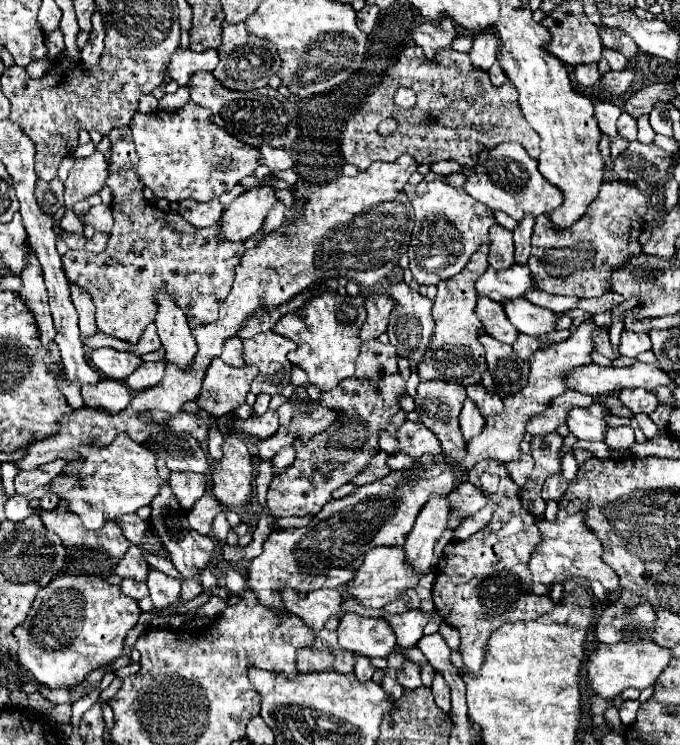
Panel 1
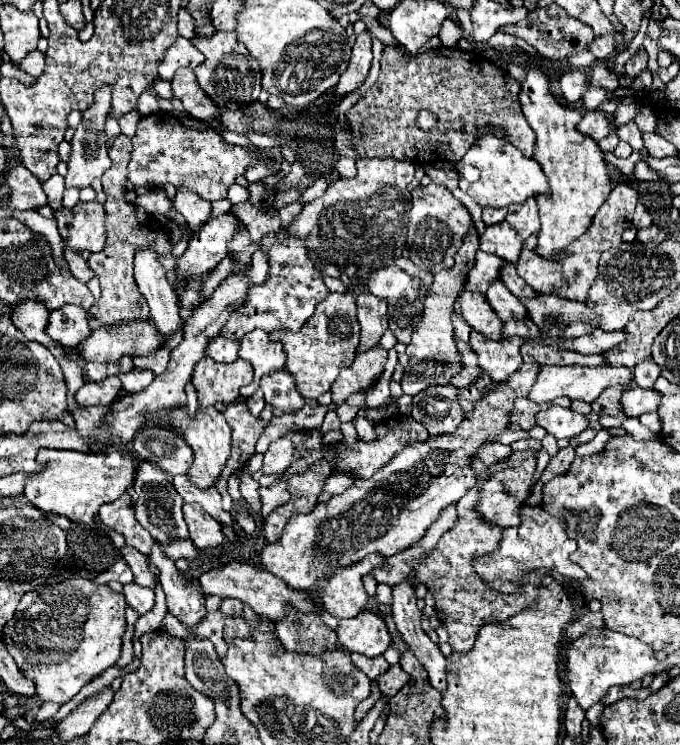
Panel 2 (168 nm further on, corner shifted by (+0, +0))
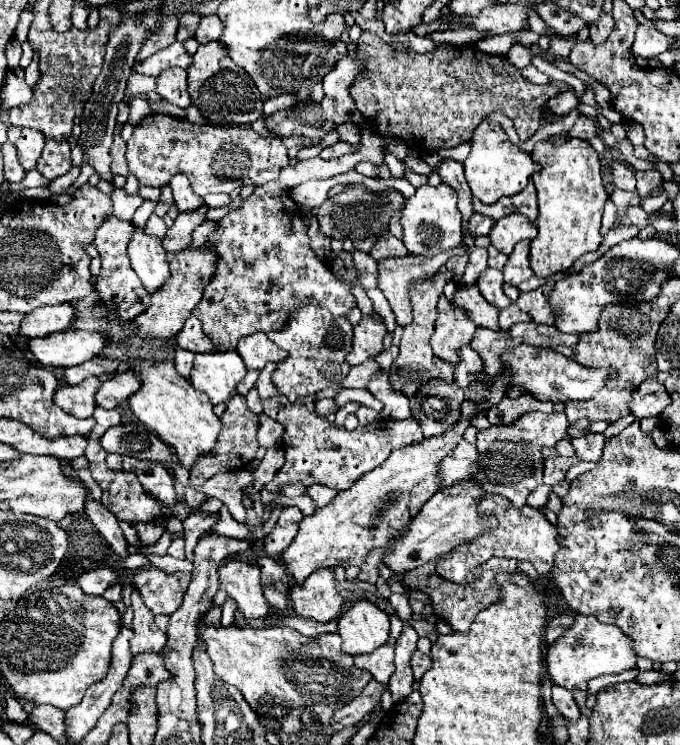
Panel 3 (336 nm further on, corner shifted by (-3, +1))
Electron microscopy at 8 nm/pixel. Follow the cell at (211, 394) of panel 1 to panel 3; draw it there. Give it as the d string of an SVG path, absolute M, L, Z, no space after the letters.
M236 351L198 353L190 371L192 385L206 393L216 405L228 401L236 393L236 385L244 379L246 367Z

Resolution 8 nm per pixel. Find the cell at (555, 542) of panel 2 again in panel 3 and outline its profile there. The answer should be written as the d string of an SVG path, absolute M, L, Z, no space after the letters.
M490 495L488 499L480 499L480 515L496 515L498 525L492 531L486 531L484 535L478 535L472 539L472 543L462 543L460 547L452 549L450 553L442 555L438 559L438 575L454 581L454 583L466 583L466 573L472 571L474 567L486 563L492 557L506 557L506 559L516 559L516 561L528 561L536 567L540 575L548 575L554 565L554 555L560 549L556 537L558 529L548 523L548 519L534 507L514 507L506 497L500 495Z

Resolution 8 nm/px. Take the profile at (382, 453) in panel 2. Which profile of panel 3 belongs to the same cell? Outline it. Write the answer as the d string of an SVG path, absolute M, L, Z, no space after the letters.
M268 363L256 381L256 389L264 407L264 413L284 425L284 439L282 447L286 453L286 463L276 473L275 478L260 491L264 505L272 501L272 497L279 496L280 485L302 481L306 485L318 483L332 487L336 491L348 489L356 479L360 479L364 473L372 471L380 463L384 463L390 455L390 451L406 447L406 443L420 443L424 439L422 429L414 417L404 421L394 419L378 419L372 425L358 425L354 431L346 431L338 423L330 423L326 417L316 415L314 403L316 397L304 397L294 403L284 399L272 383L272 371L276 369L276 363Z

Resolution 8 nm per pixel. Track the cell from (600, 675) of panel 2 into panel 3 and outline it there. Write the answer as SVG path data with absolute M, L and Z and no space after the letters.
M576 615L572 627L568 627L568 631L548 647L546 667L554 685L572 691L576 703L586 705L586 683L606 673L622 673L634 669L636 653L632 649L632 641L618 627L604 625L592 615Z

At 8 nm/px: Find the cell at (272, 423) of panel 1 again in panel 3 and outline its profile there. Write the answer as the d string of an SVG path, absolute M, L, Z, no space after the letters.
M323 398L315 403L315 411L317 415L325 417L331 413L336 413L339 407L332 398Z

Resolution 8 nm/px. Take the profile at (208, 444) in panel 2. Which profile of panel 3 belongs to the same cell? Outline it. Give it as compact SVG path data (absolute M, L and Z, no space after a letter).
M94 293L88 295L88 299L84 299L84 301L72 303L72 307L76 307L80 311L80 319L76 319L76 327L72 327L72 329L84 329L84 331L104 335L106 347L104 347L102 357L116 359L116 361L130 361L130 371L136 371L140 375L140 389L128 397L128 405L130 405L132 413L136 415L136 419L140 423L144 423L152 433L156 433L164 443L168 443L174 449L174 453L182 465L192 467L200 459L202 453L208 453L216 445L216 437L220 433L220 419L214 415L212 403L208 401L208 397L204 397L200 391L196 391L192 387L192 383L186 381L176 371L176 365L174 365L176 341L174 339L144 339L144 337L140 337L136 333L134 319L116 319L116 321L114 319L96 319L96 315L92 315L92 303L96 303Z

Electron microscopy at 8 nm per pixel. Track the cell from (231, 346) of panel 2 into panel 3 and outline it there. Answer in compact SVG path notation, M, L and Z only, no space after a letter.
M192 315L184 321L182 331L176 335L176 341L182 349L188 349L192 353L214 353L216 347L212 345L212 341L204 335L202 331L202 323Z

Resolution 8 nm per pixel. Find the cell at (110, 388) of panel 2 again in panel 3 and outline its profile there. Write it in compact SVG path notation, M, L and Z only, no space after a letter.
M88 377L78 385L60 385L54 395L54 403L68 415L78 419L88 419L94 413L94 395L100 387L96 377Z

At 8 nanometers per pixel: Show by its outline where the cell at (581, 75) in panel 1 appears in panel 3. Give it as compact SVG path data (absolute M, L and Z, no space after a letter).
M568 89L568 91L562 91L560 95L556 95L548 101L548 111L558 115L558 117L566 117L576 105L578 105L578 99L576 99L574 91Z

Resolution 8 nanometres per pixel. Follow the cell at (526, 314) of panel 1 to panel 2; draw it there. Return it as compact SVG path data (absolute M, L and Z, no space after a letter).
M499 280L489 286L489 292L485 296L487 296L491 308L497 312L497 316L503 322L509 322L509 320L527 320L527 308L523 306L523 302L517 296L513 296L505 288L505 284L501 284Z

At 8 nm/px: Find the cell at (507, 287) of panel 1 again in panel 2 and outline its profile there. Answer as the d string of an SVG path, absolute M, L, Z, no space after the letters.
M477 250L477 258L475 258L475 266L467 276L465 282L465 290L471 292L479 292L485 294L489 284L493 280L497 280L497 276L501 276L501 264L507 264L505 260L501 260L499 256L493 254L485 254L481 250Z

